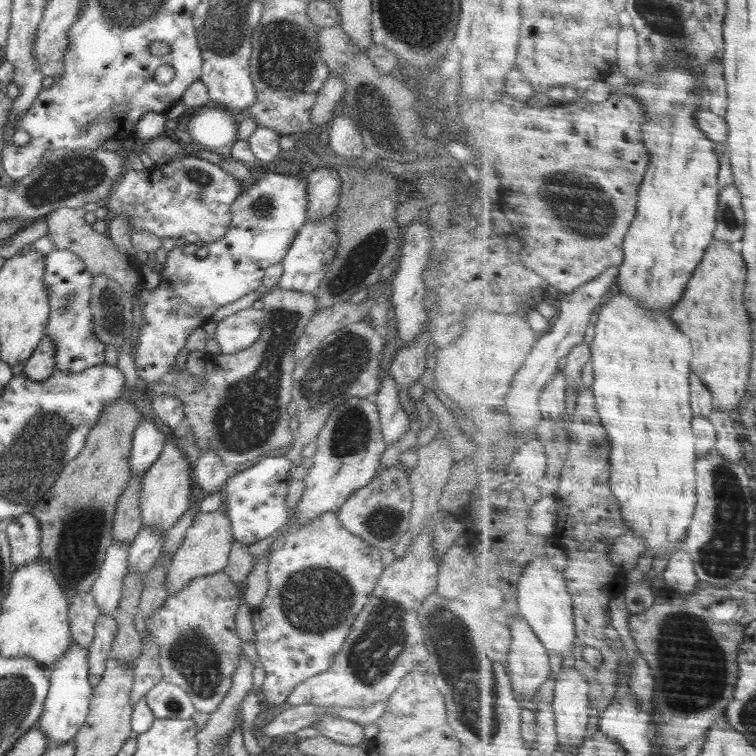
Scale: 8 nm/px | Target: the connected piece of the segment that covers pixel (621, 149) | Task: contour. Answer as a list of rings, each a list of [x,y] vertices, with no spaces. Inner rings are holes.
[[[617,90],[612,94],[610,100],[606,100],[606,102],[590,102],[590,100],[586,100],[586,97],[578,97],[578,100],[561,104],[555,103],[552,106],[548,106],[548,108],[528,107],[524,108],[524,110],[516,110],[510,99],[498,101],[497,103],[470,103],[463,98],[452,98],[450,112],[454,120],[458,141],[461,141],[466,146],[471,146],[476,153],[482,153],[482,161],[486,162],[480,169],[479,182],[474,182],[475,192],[482,198],[483,209],[486,210],[486,206],[490,206],[492,210],[486,211],[494,215],[505,228],[519,235],[522,234],[523,246],[526,246],[522,250],[522,260],[525,260],[526,268],[538,272],[539,275],[546,279],[547,283],[552,284],[564,293],[572,293],[581,286],[600,278],[602,274],[612,267],[621,267],[624,264],[625,242],[629,235],[628,232],[630,232],[630,226],[632,226],[634,220],[637,220],[639,214],[639,191],[645,182],[645,176],[654,158],[650,155],[650,149],[646,147],[646,138],[644,136],[644,126],[650,120],[650,116],[640,106],[640,102],[636,101],[636,98],[632,96],[632,93]],[[492,192],[496,192],[496,200],[498,200],[496,214],[494,214],[494,204],[486,202],[488,198],[492,198],[490,196]]]

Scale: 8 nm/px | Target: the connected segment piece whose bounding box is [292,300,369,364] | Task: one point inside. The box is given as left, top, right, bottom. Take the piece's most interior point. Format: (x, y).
(326, 321)

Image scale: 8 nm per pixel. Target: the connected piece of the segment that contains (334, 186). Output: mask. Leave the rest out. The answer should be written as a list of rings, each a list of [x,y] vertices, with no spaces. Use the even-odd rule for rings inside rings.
[[[318,167],[305,178],[307,181],[307,220],[320,222],[326,216],[332,216],[338,206],[341,192],[341,178],[336,168]]]

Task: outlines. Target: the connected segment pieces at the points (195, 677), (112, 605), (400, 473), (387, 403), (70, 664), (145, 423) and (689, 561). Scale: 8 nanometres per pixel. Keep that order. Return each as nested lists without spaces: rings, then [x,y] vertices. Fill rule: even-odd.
[[[218,572],[190,580],[176,595],[168,596],[164,605],[156,611],[154,616],[146,618],[146,628],[152,635],[154,643],[160,649],[159,663],[162,680],[170,684],[177,684],[190,698],[195,712],[214,713],[228,695],[232,682],[232,675],[238,668],[242,653],[241,638],[237,634],[235,615],[242,603],[240,589],[231,582],[228,575]]]
[[[114,541],[107,548],[102,569],[98,574],[90,594],[96,602],[100,616],[114,616],[122,597],[122,586],[128,574],[128,545]]]
[[[386,467],[379,470],[373,479],[361,489],[353,492],[336,515],[342,526],[365,540],[370,546],[391,549],[410,528],[413,492],[409,483],[409,471],[402,467]]]
[[[392,375],[384,376],[380,383],[379,389],[369,394],[367,399],[377,406],[383,439],[386,446],[390,446],[408,432],[410,419],[398,402],[399,388]]]
[[[71,642],[48,672],[50,689],[40,715],[38,728],[48,737],[49,744],[61,745],[72,741],[86,720],[93,688],[88,680],[89,666],[87,652],[78,644]]]
[[[141,419],[133,432],[131,448],[131,476],[140,477],[160,456],[165,443],[165,435],[150,419]]]
[[[686,548],[671,558],[664,577],[667,589],[671,589],[676,594],[682,594],[682,596],[690,596],[698,588],[701,581],[695,562]]]

